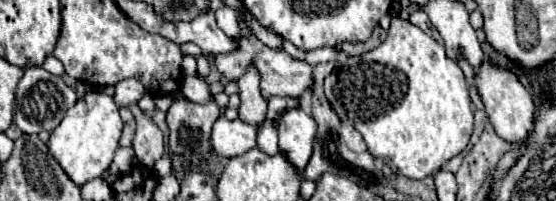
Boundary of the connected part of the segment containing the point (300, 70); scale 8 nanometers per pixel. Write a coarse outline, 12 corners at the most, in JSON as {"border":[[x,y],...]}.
{"border":[[239,37],[217,55],[219,73],[237,81],[249,63],[261,73],[261,95],[301,97],[313,67],[289,53]]}

